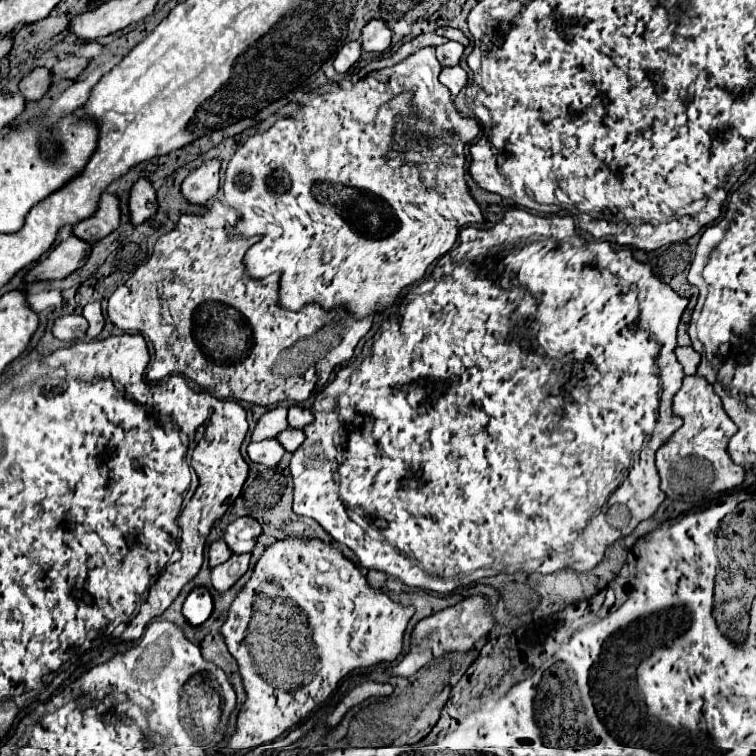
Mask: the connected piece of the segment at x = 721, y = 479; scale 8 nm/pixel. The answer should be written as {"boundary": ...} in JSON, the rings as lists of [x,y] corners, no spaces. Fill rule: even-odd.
{"boundary":[[[697,374],[685,376],[681,390],[673,398],[673,412],[683,418],[683,426],[657,450],[661,490],[671,500],[691,502],[701,494],[719,494],[741,486],[745,480],[745,468],[737,466],[727,452],[727,444],[737,432],[737,424],[733,424],[733,420],[725,414],[721,398],[713,392],[711,384]]]}

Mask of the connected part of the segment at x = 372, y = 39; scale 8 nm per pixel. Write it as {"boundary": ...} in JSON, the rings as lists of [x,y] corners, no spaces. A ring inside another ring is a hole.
{"boundary":[[[371,20],[363,28],[361,46],[365,52],[383,52],[391,46],[391,30],[381,20]]]}

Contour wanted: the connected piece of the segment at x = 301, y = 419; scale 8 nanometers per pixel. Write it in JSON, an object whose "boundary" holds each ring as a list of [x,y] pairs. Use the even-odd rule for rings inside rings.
{"boundary":[[[299,406],[289,408],[289,426],[303,428],[303,426],[311,424],[311,420],[313,420],[311,410],[305,410],[305,408],[299,408]]]}

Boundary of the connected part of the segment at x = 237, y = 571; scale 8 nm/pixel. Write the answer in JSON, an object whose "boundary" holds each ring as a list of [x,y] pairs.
{"boundary":[[[233,554],[223,566],[215,566],[211,572],[213,588],[219,592],[229,590],[247,570],[249,570],[251,554]]]}

